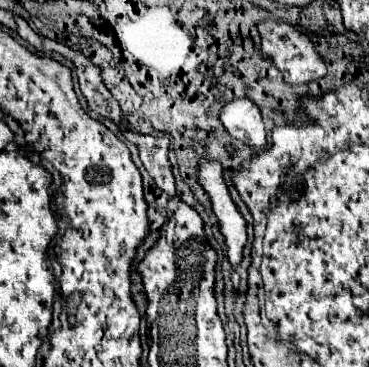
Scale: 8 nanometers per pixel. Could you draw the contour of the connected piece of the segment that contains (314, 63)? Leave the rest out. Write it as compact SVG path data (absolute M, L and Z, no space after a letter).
M260 20L260 22L256 22L256 28L262 38L262 44L260 44L262 58L272 60L288 84L292 84L292 86L308 84L310 80L318 80L326 74L324 60L316 52L312 40L306 34L302 34L300 30L296 30L294 26L284 24L284 22L276 22L276 20Z

